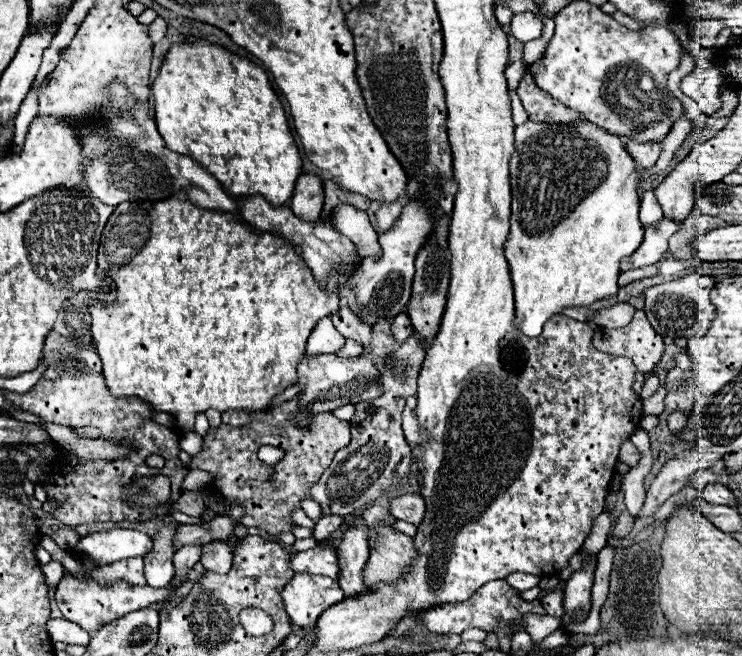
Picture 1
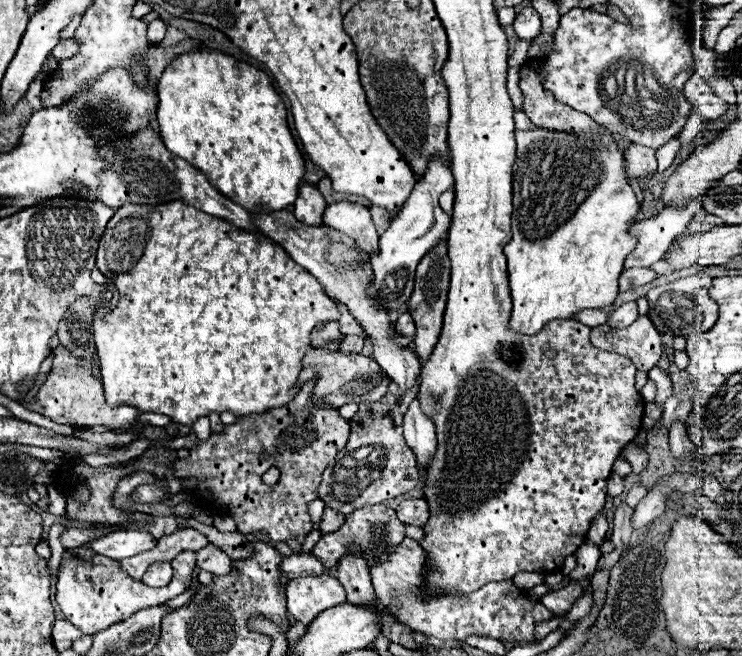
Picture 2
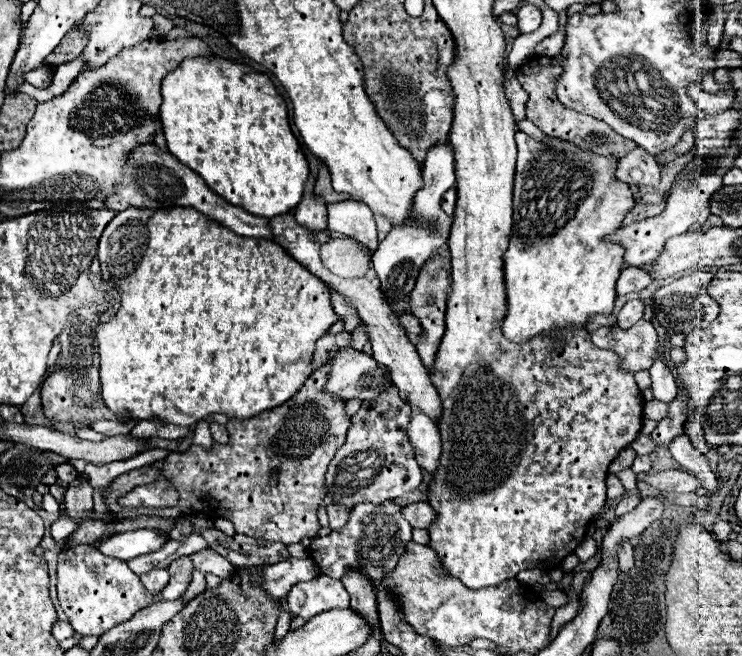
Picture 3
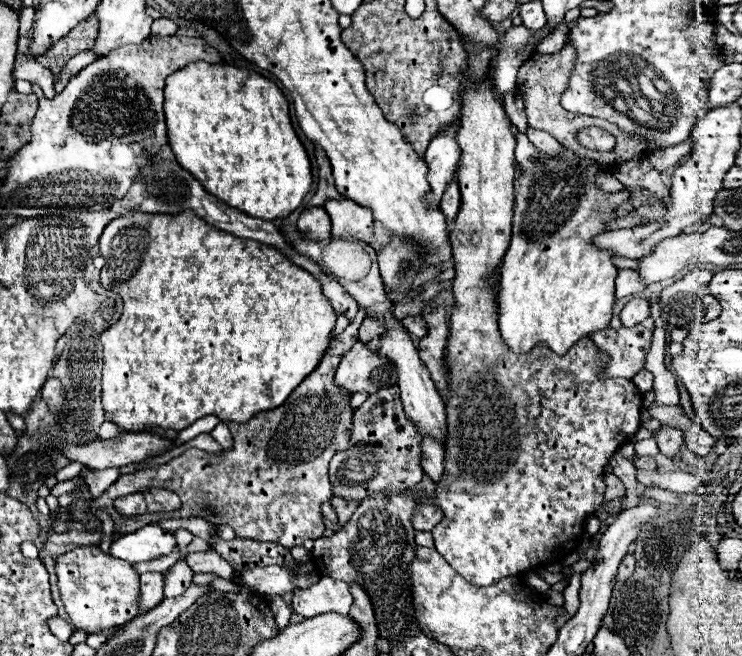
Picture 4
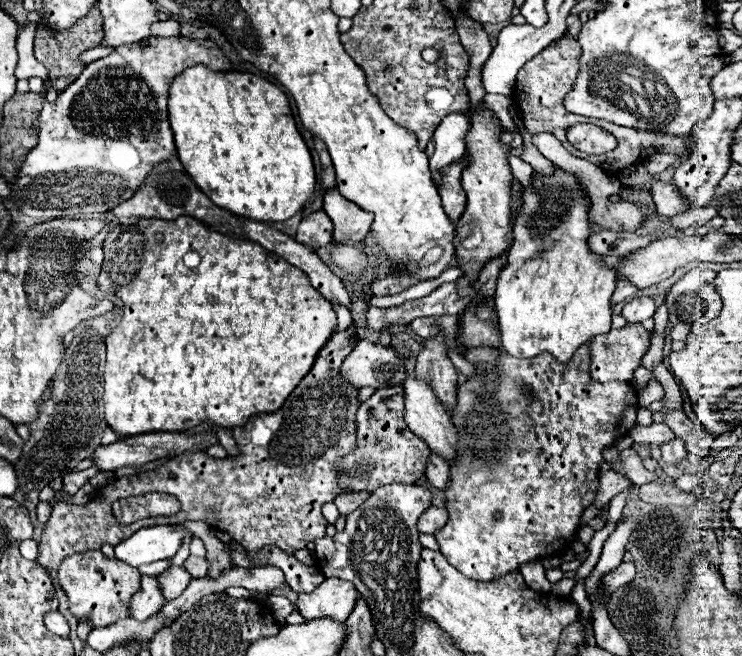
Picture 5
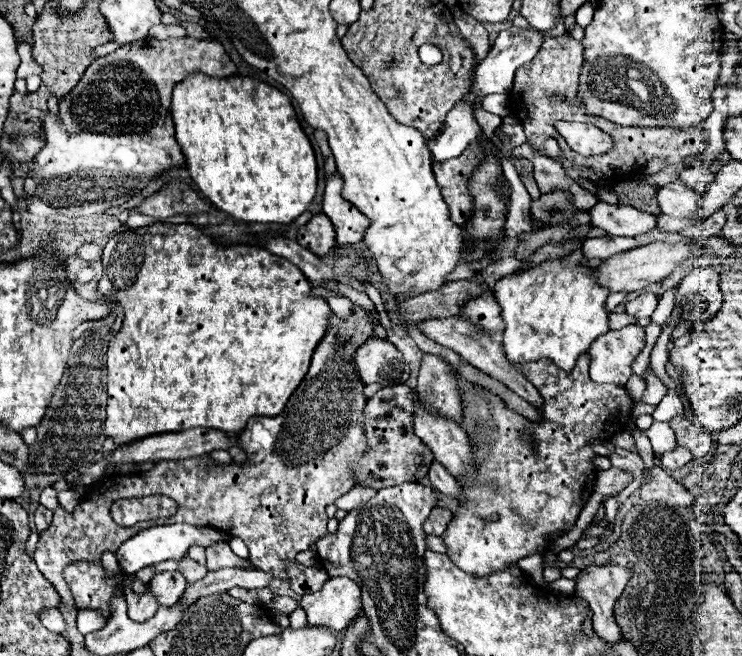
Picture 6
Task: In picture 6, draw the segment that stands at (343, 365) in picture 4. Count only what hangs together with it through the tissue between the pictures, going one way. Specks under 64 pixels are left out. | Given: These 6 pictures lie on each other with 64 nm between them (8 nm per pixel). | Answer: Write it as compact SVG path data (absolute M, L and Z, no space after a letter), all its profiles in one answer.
M366 340L354 354L352 364L364 384L398 386L408 380L410 368L400 350L388 340Z

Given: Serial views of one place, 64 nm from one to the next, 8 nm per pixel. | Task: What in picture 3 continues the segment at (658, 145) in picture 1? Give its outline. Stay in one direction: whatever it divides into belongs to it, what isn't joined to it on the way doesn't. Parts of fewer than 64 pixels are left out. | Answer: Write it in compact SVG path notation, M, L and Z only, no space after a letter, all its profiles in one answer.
M636 146L618 162L618 176L626 184L636 186L658 186L660 184L660 168L650 152Z

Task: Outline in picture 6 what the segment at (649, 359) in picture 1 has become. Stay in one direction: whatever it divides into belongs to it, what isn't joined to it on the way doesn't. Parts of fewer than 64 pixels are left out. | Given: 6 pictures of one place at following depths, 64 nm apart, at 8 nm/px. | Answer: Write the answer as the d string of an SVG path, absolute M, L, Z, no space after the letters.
M630 324L622 330L610 330L598 336L590 354L590 378L598 384L626 384L632 376L632 362L646 344L644 328Z

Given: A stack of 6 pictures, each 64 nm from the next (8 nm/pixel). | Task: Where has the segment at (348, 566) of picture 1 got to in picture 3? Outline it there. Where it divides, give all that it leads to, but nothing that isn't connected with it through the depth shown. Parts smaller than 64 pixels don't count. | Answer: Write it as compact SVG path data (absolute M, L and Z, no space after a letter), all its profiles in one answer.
M358 568L346 570L346 574L340 578L344 588L350 594L350 606L364 618L368 618L370 626L374 628L374 636L380 636L378 628L378 610L376 610L376 590L366 574Z

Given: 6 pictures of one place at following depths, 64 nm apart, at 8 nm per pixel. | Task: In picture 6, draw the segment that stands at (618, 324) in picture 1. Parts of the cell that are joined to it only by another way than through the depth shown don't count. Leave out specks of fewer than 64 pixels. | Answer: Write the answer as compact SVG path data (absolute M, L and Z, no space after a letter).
M642 294L630 302L626 302L626 314L640 320L640 318L650 318L652 312L656 310L658 298L654 294Z

